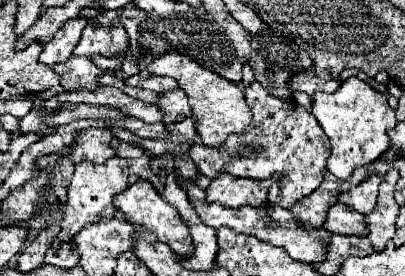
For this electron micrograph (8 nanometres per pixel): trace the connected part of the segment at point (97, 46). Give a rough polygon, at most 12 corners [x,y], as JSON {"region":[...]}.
{"region":[[119,22],[87,24],[73,56],[121,56],[129,36]]}

